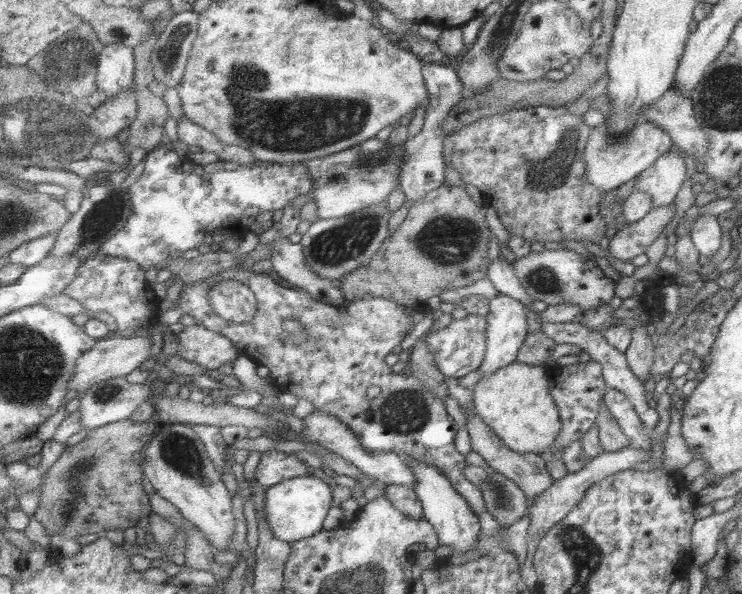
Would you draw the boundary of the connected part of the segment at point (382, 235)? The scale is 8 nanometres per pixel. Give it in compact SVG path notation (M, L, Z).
M384 200L351 216L318 219L303 236L301 243L305 249L307 266L321 278L340 282L358 268L370 265L392 235L388 230L392 215L390 200Z

